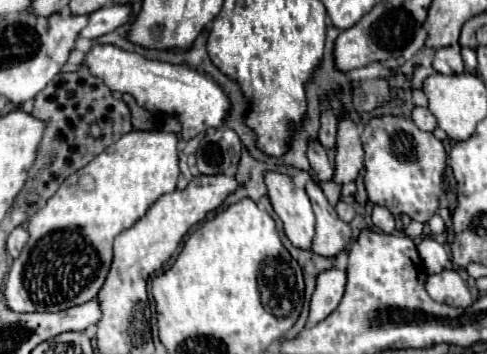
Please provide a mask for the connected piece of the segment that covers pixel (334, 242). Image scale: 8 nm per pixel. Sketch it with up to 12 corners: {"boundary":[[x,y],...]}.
{"boundary":[[319,185],[305,191],[317,217],[311,249],[337,257],[351,243],[351,227],[337,217]]}

